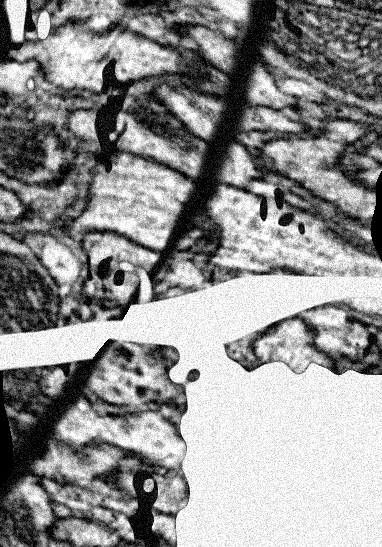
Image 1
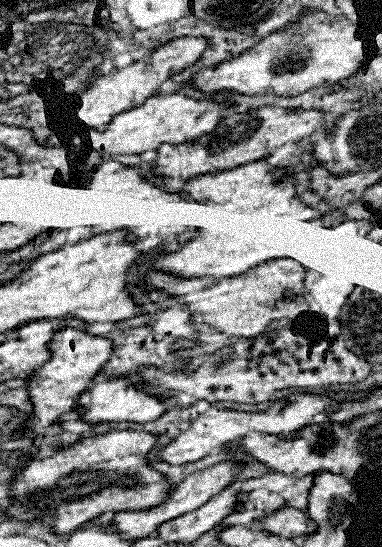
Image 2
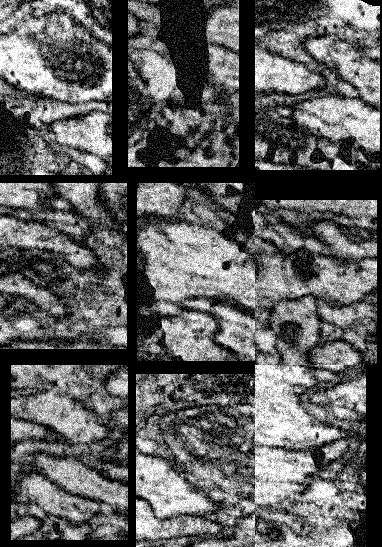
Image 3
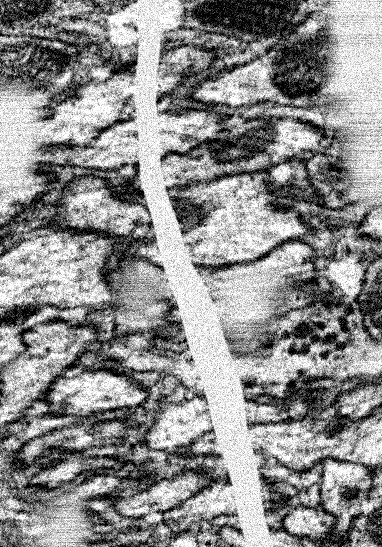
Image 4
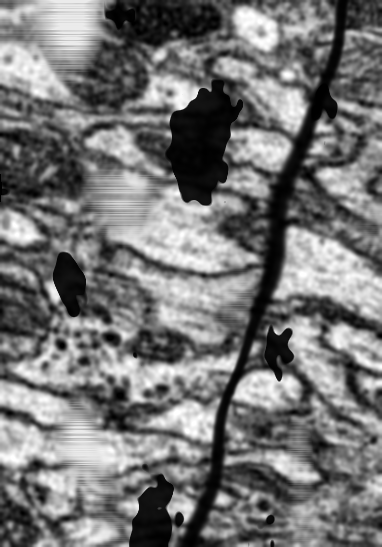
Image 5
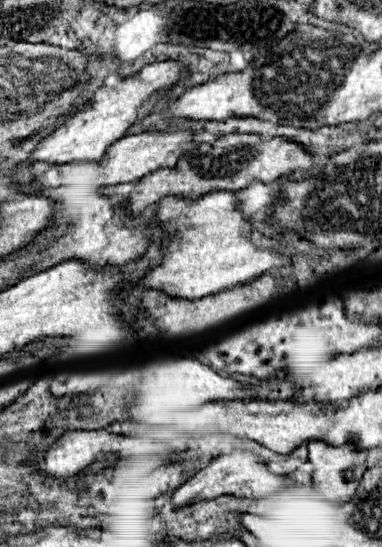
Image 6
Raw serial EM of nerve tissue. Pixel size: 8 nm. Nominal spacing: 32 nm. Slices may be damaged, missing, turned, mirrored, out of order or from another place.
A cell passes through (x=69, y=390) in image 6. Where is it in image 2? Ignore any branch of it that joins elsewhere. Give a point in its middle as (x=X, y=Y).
(x=117, y=400)

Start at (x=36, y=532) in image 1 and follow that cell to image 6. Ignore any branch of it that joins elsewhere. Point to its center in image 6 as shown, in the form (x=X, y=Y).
(x=338, y=472)

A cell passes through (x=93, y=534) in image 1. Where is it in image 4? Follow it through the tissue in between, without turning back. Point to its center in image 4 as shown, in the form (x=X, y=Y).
(x=309, y=523)

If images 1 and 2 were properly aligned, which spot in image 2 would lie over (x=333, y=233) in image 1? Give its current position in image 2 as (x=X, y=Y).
(x=28, y=273)

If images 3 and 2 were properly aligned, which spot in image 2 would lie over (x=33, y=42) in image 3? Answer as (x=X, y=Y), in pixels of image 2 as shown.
(x=334, y=33)

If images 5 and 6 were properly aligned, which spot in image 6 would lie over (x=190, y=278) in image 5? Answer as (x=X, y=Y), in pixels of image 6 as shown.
(x=212, y=301)

